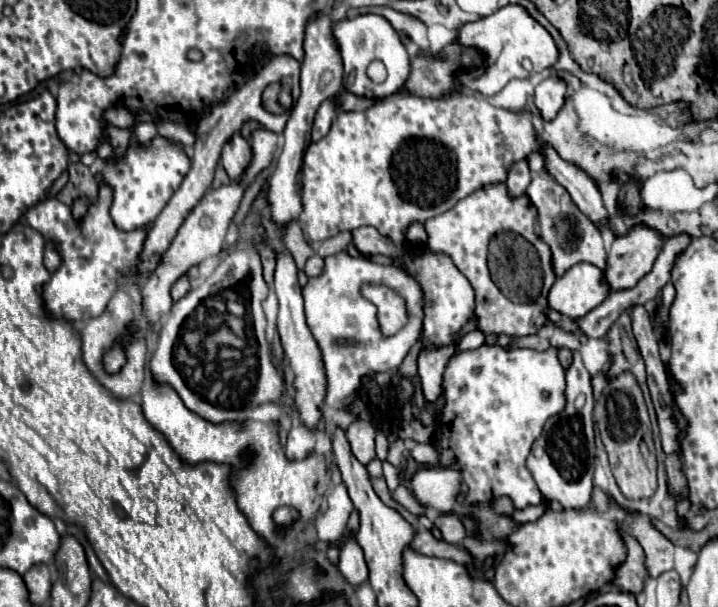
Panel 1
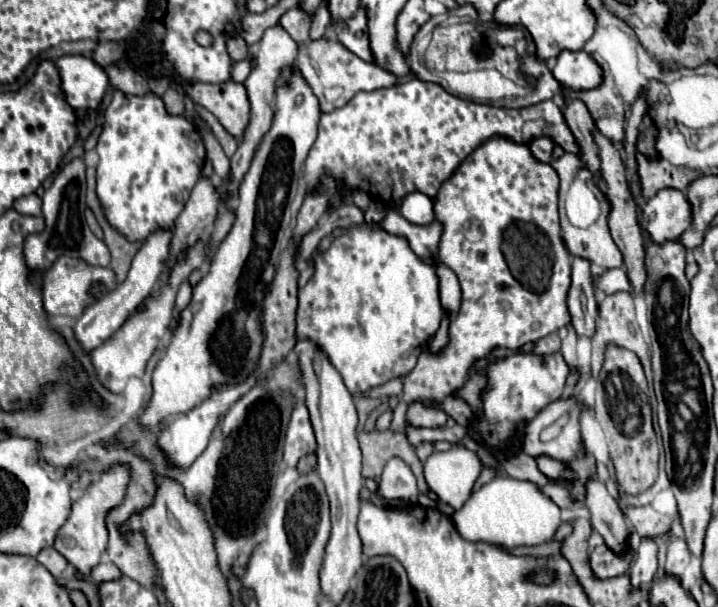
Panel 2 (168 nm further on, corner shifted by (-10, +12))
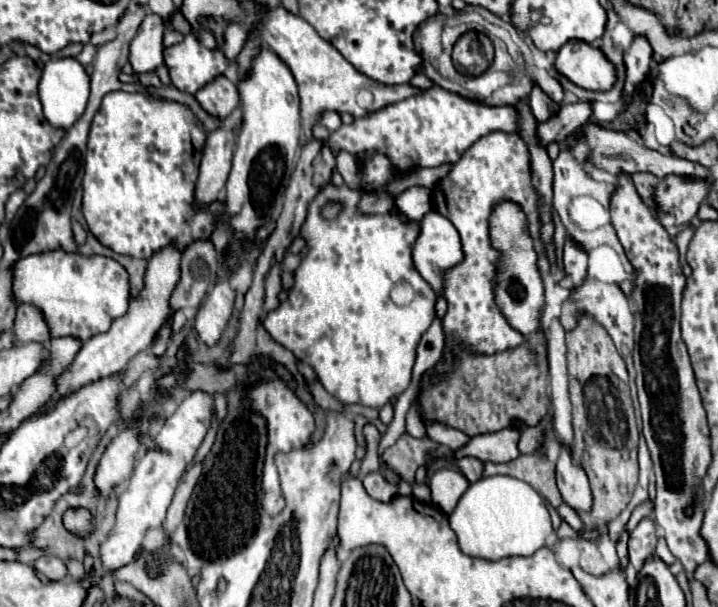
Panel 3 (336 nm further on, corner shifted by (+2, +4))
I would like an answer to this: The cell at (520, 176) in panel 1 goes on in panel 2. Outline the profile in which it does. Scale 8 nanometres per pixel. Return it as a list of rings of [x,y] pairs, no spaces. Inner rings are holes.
[[[540,136],[534,138],[530,144],[532,154],[540,160],[540,162],[550,162],[552,160],[552,150],[554,150],[554,140],[550,136]]]

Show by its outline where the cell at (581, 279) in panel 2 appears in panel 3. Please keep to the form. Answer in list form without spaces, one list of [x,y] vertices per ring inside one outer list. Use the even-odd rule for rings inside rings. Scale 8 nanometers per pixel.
[[[566,240],[564,244],[564,276],[560,278],[558,286],[566,290],[576,290],[584,282],[586,276],[586,264],[588,264],[588,254],[580,250],[572,240]]]

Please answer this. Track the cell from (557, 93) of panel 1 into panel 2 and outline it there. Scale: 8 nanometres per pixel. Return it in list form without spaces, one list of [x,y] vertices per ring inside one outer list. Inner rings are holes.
[[[564,50],[558,56],[558,62],[552,72],[558,82],[562,82],[572,90],[596,88],[602,84],[602,76],[604,76],[600,64],[592,58],[592,54],[584,50],[578,50],[578,52]]]

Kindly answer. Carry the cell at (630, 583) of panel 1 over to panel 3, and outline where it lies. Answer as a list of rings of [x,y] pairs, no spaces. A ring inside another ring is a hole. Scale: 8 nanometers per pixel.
[[[560,448],[560,458],[556,464],[556,482],[562,494],[562,500],[576,512],[592,510],[592,490],[584,470],[572,462],[572,454],[566,448]]]

